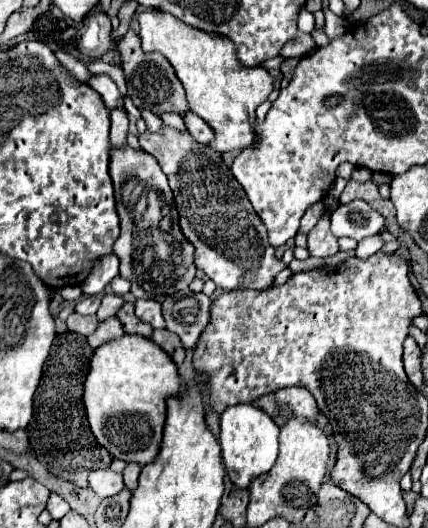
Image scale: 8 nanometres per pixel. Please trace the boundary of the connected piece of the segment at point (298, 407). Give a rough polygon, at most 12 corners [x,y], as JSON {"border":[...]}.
{"border":[[304,387],[264,395],[256,405],[278,427],[292,417],[314,423],[318,405]]}

